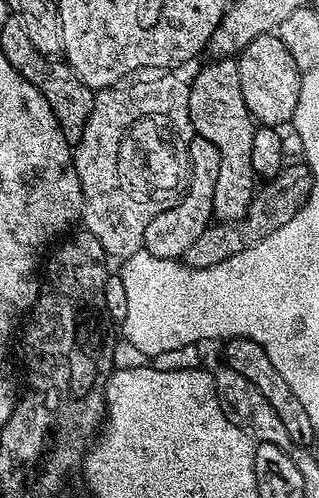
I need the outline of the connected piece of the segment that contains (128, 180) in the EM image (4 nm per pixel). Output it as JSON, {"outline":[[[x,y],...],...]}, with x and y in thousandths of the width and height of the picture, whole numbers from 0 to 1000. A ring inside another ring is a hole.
{"outline":[[[373,173],[354,177],[313,177],[298,185],[292,229],[279,229],[279,245],[266,245],[266,269],[254,269],[254,285],[232,291],[229,319],[241,357],[260,392],[260,422],[254,428],[257,456],[304,486],[317,486],[323,504],[339,516],[395,518],[451,504],[455,460],[467,446],[505,430],[505,422],[530,422],[536,412],[561,400],[592,359],[592,323],[574,297],[561,289],[530,289],[530,281],[455,281],[417,289],[429,281],[411,257],[386,261],[379,253],[379,193]]]}

